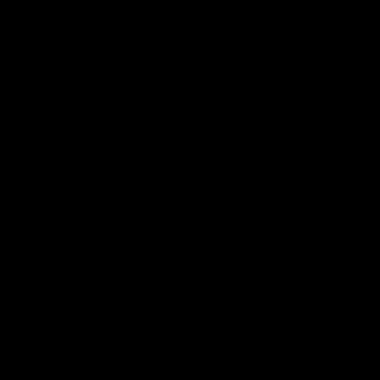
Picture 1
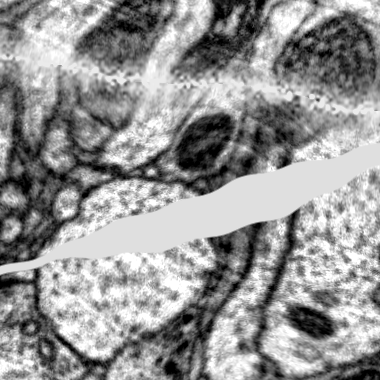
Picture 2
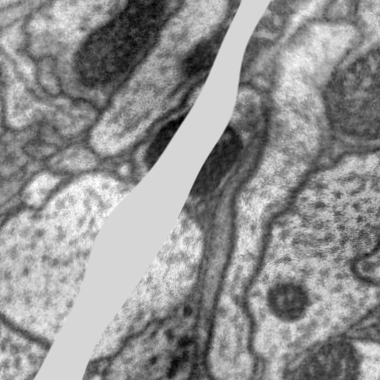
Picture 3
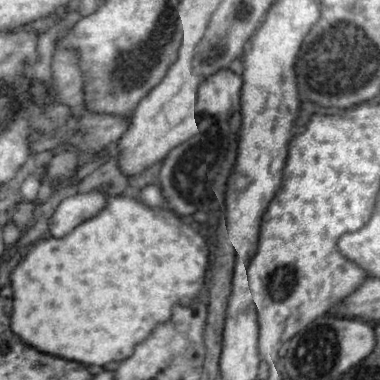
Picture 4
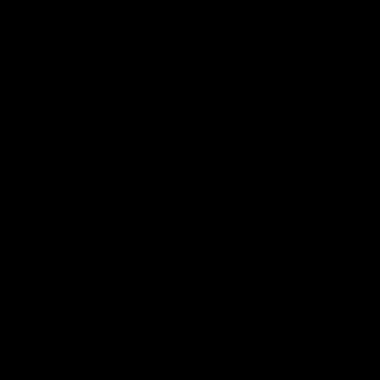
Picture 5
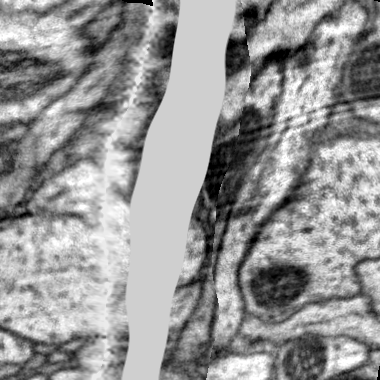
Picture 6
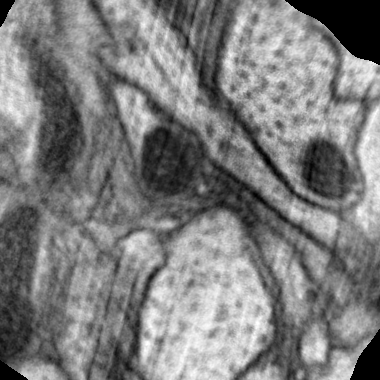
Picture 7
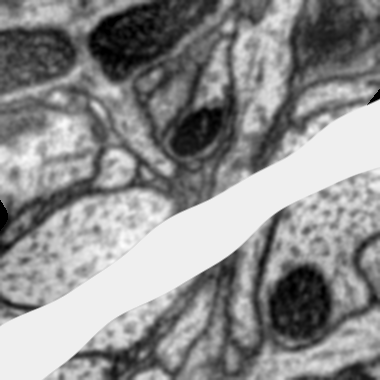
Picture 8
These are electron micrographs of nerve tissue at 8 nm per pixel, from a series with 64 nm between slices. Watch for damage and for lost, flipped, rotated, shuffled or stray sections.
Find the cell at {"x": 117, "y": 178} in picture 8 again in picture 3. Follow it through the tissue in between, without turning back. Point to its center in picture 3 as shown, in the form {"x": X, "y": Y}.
{"x": 34, "y": 193}

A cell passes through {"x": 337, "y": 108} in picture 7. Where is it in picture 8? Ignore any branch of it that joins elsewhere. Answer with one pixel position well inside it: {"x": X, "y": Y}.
{"x": 334, "y": 208}

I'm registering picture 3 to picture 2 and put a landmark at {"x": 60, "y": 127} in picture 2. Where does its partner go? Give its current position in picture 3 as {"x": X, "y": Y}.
{"x": 40, "y": 121}

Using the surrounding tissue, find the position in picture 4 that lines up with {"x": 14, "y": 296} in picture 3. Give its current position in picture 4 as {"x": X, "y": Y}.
{"x": 44, "y": 325}

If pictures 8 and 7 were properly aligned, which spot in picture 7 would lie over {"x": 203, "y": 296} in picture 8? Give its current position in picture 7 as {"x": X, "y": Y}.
{"x": 261, "y": 232}

